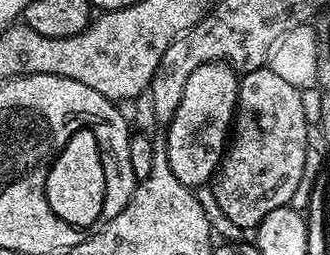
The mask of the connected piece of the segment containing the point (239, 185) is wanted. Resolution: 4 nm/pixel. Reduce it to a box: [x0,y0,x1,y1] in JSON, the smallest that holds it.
[211,66,311,229]

